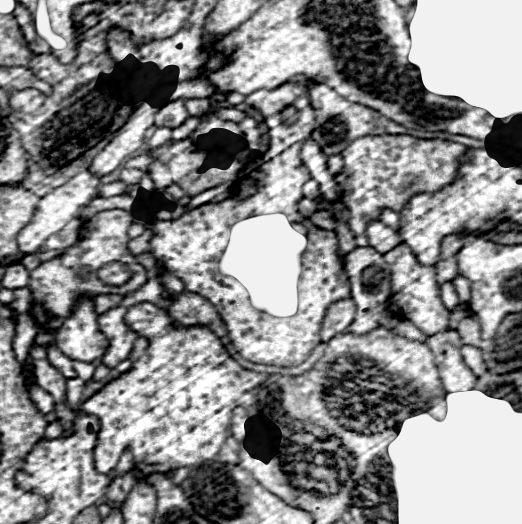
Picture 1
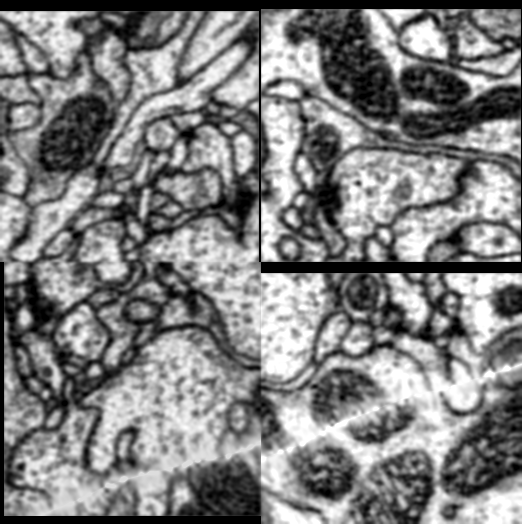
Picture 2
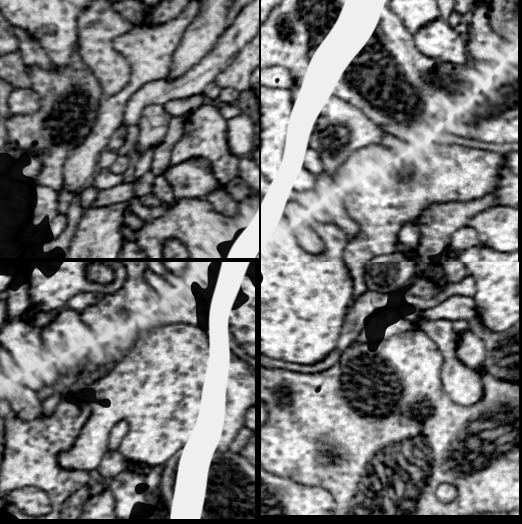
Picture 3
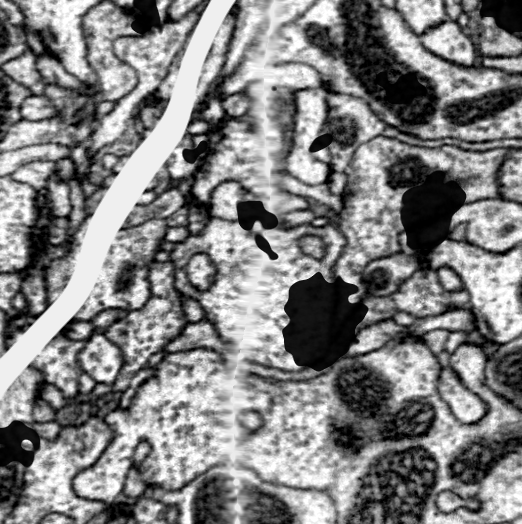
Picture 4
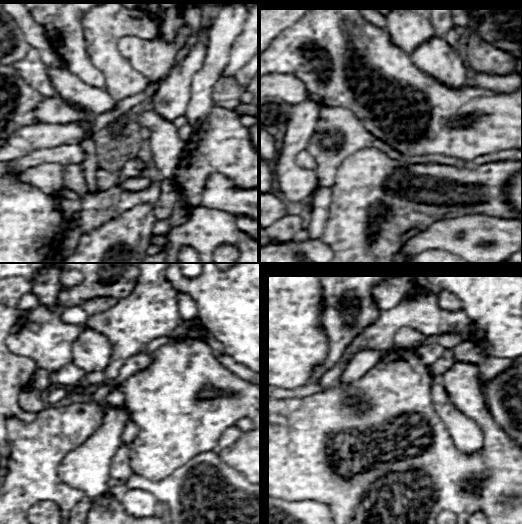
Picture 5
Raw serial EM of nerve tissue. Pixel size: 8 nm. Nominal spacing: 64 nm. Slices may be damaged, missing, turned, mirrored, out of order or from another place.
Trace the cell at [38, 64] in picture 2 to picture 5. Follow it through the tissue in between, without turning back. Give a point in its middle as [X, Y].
[70, 88]

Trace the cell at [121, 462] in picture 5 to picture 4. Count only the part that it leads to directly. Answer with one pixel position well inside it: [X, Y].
[134, 488]

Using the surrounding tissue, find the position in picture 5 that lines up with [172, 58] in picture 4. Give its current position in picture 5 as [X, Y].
[176, 60]

